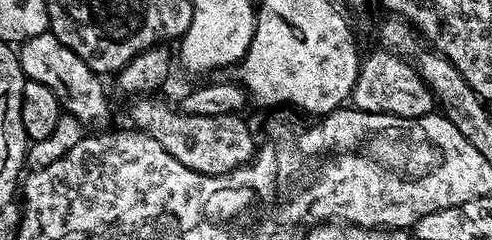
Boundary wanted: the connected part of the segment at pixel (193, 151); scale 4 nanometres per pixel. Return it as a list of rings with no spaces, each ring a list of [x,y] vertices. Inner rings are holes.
[[[139,96],[131,106],[130,125],[145,132],[173,156],[181,160],[185,168],[202,174],[228,174],[239,166],[245,166],[257,153],[256,135],[248,128],[247,118],[237,114],[225,116],[197,116],[186,114],[181,108],[170,106],[155,98],[159,96]]]

